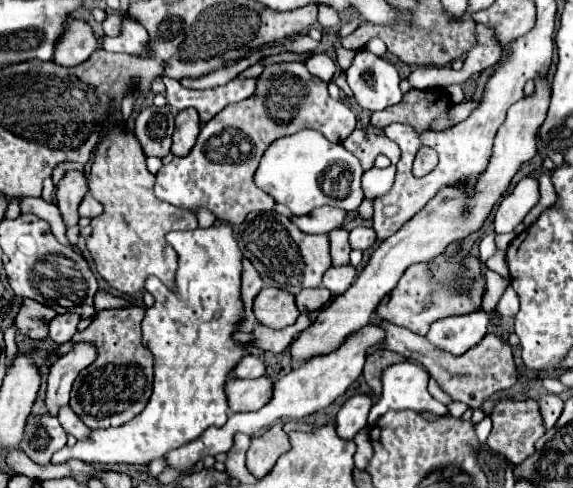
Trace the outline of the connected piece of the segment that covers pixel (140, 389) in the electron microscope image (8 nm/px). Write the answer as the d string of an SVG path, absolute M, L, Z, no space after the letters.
M140 306L102 310L94 316L92 324L86 330L76 332L68 344L58 348L58 352L66 352L68 348L72 348L74 342L92 342L98 348L98 358L76 378L70 400L70 408L92 430L120 426L132 420L136 414L140 414L140 410L144 410L152 394L154 358L142 344L142 318L144 308Z

